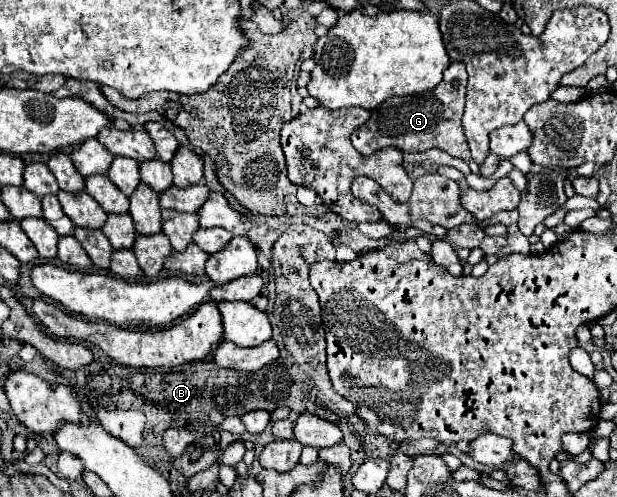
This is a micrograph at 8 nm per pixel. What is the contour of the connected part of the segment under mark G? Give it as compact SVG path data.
M452 62L444 70L444 80L434 90L414 96L396 96L372 110L372 118L352 134L352 144L364 156L370 156L380 148L394 146L402 152L426 152L430 148L440 148L450 156L470 160L470 150L460 126L460 118L464 114L464 98L466 68L462 62Z

